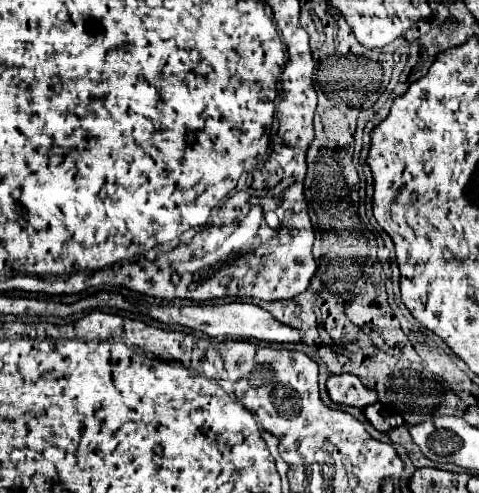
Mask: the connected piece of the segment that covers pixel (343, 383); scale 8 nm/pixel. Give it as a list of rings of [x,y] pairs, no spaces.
[[[331,374],[327,380],[327,392],[335,404],[343,406],[365,408],[377,402],[377,392],[363,386],[353,374]]]

